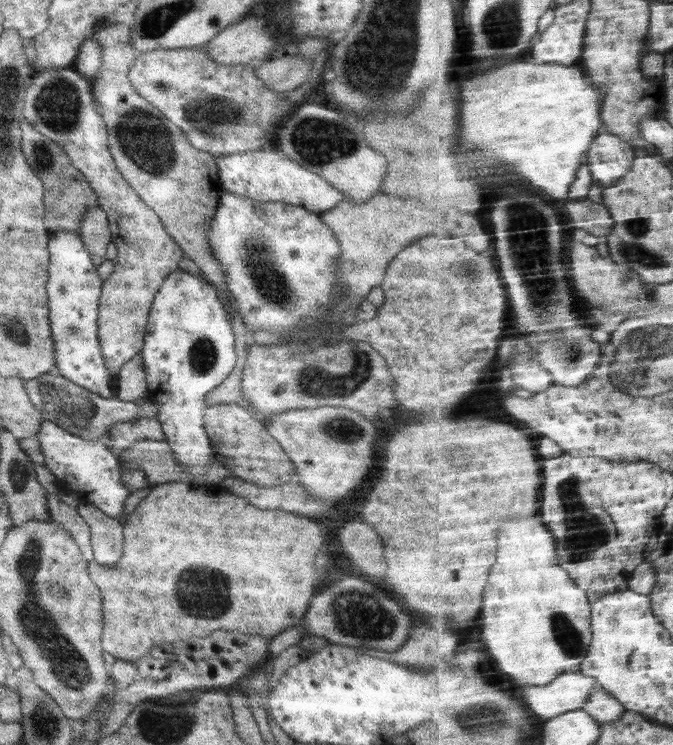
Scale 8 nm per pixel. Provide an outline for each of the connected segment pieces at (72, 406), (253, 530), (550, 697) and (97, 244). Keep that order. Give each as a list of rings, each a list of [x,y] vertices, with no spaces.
[[[54,372],[40,374],[38,378],[23,380],[32,404],[41,412],[43,420],[53,422],[77,437],[96,441],[101,439],[117,422],[130,422],[140,418],[156,417],[160,405],[149,399],[144,403],[125,401],[116,396],[104,398]]]
[[[166,482],[160,485],[148,485],[129,494],[124,502],[124,512],[118,517],[123,525],[124,546],[123,556],[115,565],[115,569],[97,567],[91,560],[87,564],[87,572],[92,583],[101,592],[102,598],[102,638],[101,644],[104,651],[108,651],[117,659],[142,663],[146,653],[158,645],[160,641],[174,641],[188,637],[205,637],[212,635],[216,630],[233,632],[249,632],[260,634],[264,637],[274,638],[288,628],[296,627],[306,614],[306,609],[316,593],[320,592],[329,582],[327,574],[318,573],[313,564],[314,556],[320,551],[320,545],[324,543],[325,534],[315,520],[304,515],[297,515],[282,509],[262,510],[249,503],[245,498],[232,494],[228,489],[219,485],[198,484],[190,488],[186,482]]]
[[[566,671],[552,684],[526,686],[520,691],[525,694],[532,710],[546,722],[560,714],[584,709],[591,702],[598,686],[600,681],[596,677]]]
[[[98,206],[88,208],[80,225],[79,236],[90,254],[106,256],[106,246],[110,242],[110,229],[107,215]]]

